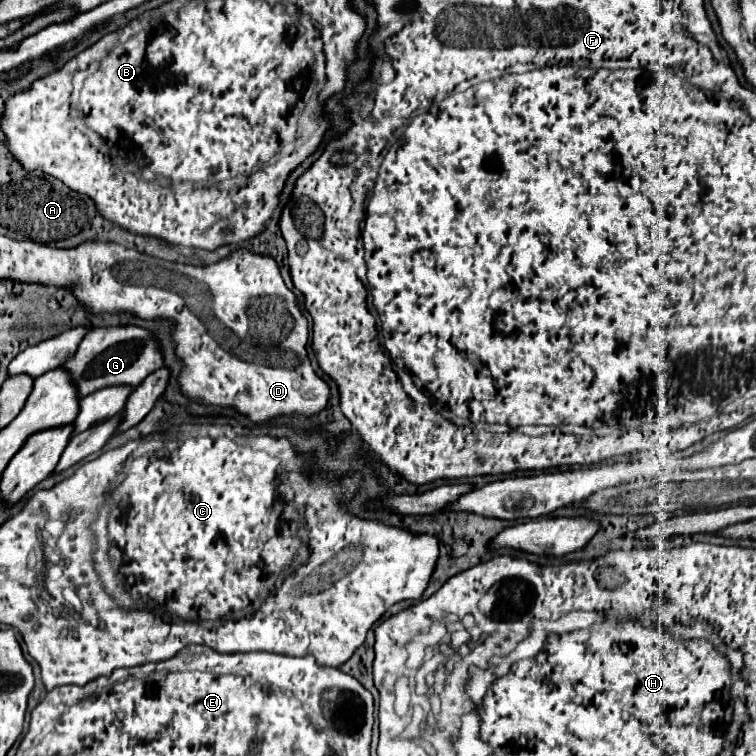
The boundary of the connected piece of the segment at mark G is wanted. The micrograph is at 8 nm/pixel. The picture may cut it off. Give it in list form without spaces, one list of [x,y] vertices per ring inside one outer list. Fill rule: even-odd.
[[[137,326],[119,328],[93,328],[81,340],[73,358],[69,358],[61,368],[71,374],[73,384],[77,384],[79,398],[107,388],[107,386],[139,386],[151,372],[163,366],[163,358],[153,334]]]

